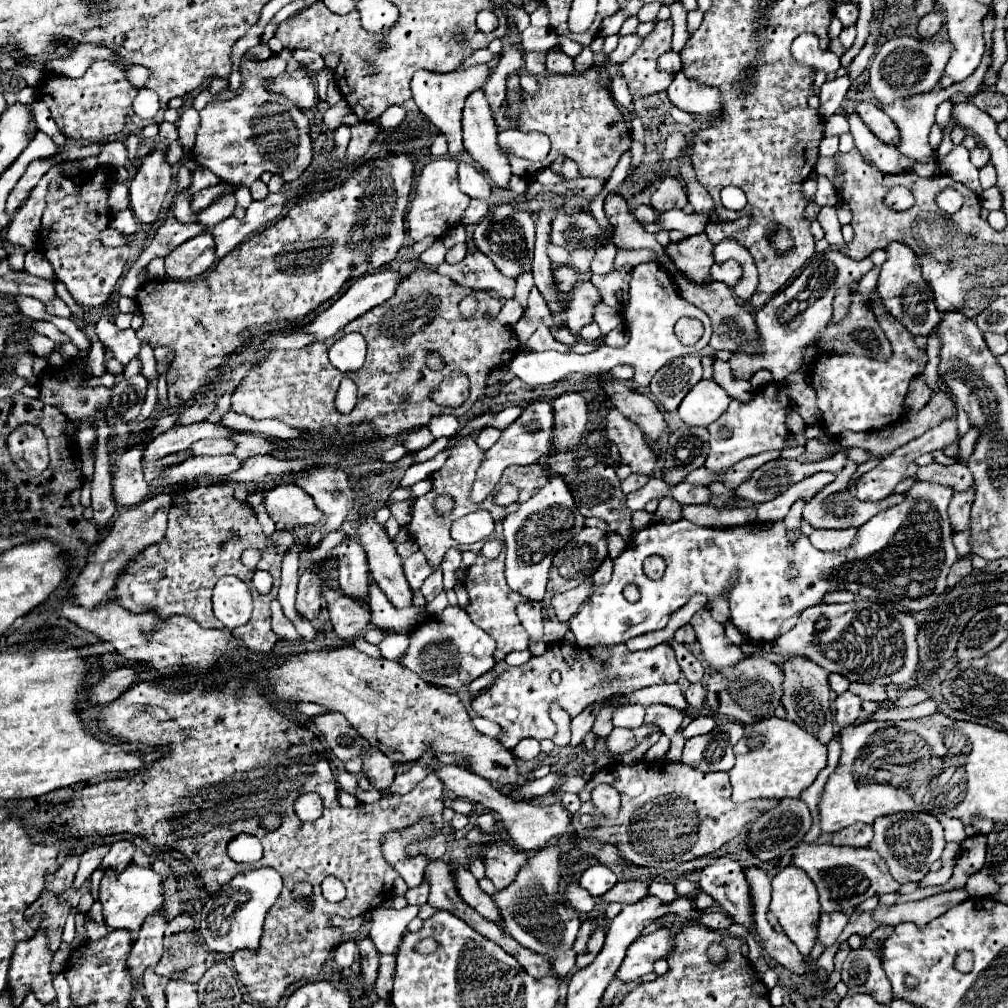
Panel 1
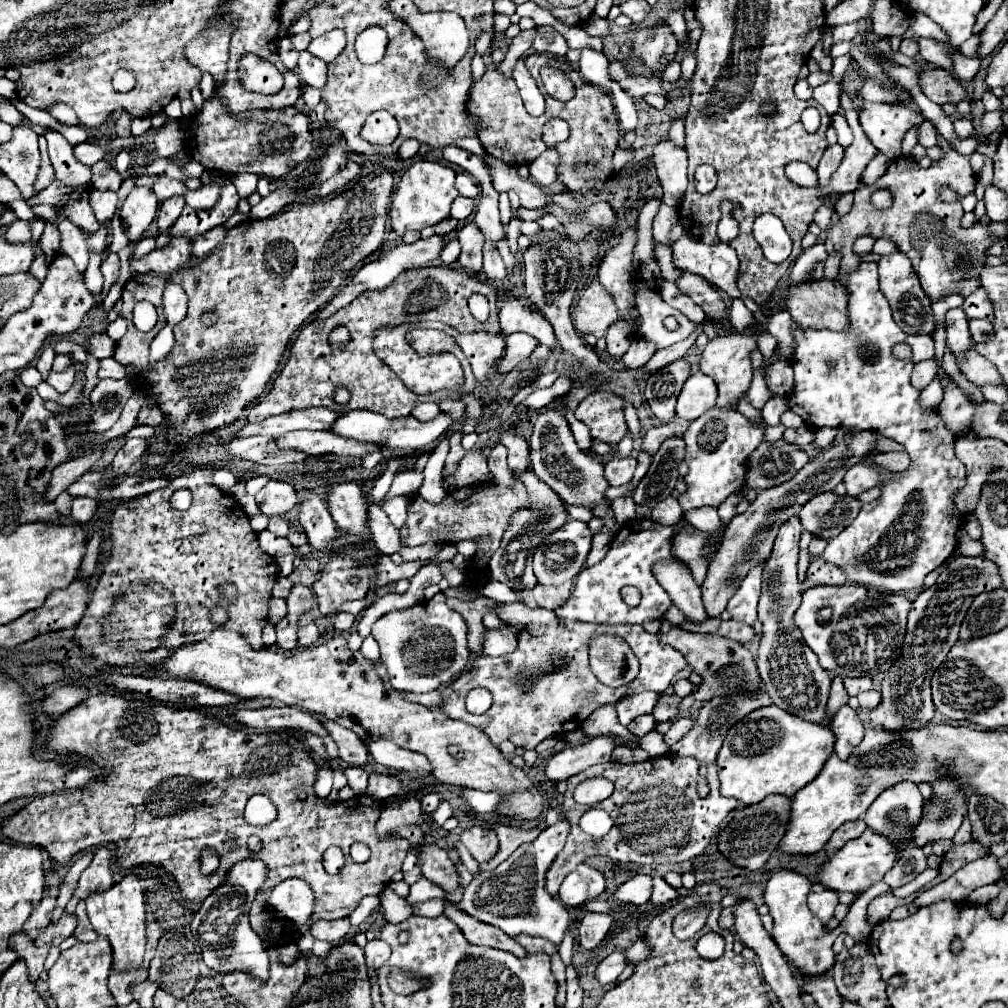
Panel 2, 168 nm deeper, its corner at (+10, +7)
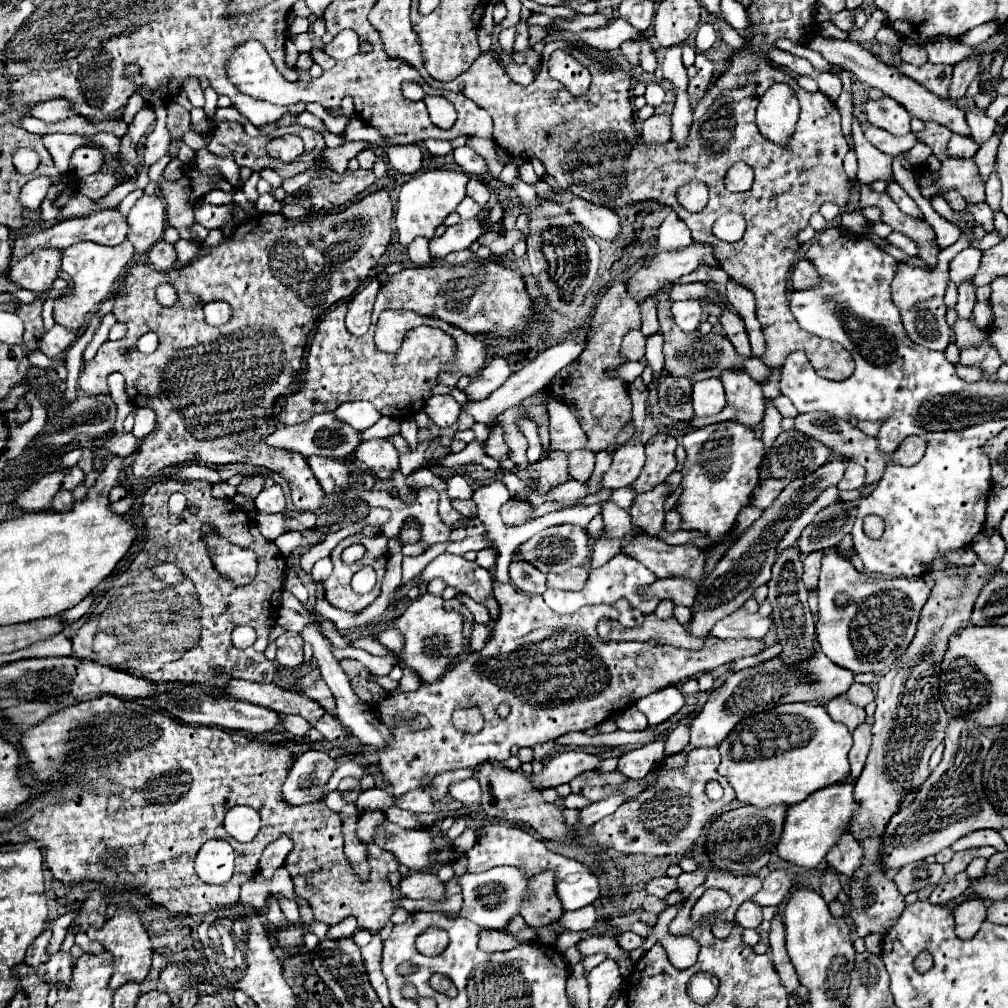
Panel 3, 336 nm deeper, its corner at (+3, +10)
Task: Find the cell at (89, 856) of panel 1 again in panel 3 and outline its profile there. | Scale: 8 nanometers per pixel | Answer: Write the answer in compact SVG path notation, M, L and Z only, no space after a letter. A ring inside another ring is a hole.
M65 913L63 917L53 921L53 927L51 927L53 929L53 937L51 937L51 943L49 943L49 953L57 953L61 949L63 937L65 937L67 929L71 927L73 919L75 919L75 913Z

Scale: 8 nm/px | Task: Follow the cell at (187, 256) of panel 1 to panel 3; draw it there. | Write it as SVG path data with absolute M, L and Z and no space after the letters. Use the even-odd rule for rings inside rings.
M157 241L157 245L153 245L153 249L147 253L147 257L153 263L153 267L159 271L169 271L177 261L177 253L175 253L173 245L167 241Z

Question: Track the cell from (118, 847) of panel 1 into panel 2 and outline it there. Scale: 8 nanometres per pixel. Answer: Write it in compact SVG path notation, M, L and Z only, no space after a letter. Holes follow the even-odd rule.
M100 848L94 854L92 864L82 872L80 882L74 890L74 896L78 900L86 900L92 892L100 892L112 886L112 870L110 870L112 852L108 848Z

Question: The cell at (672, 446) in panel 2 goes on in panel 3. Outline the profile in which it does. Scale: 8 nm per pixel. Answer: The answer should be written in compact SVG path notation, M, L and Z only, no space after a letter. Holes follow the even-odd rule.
M663 481L649 493L639 493L629 509L633 529L647 535L659 535L665 523L665 501L669 497L669 485Z

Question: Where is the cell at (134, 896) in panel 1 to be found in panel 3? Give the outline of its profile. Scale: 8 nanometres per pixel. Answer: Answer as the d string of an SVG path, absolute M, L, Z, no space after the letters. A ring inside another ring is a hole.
M119 907L117 913L111 919L107 919L101 929L89 927L87 935L91 939L99 941L115 957L115 971L113 971L113 977L109 981L109 987L111 989L117 989L117 987L121 987L127 981L139 981L141 983L145 979L145 975L151 969L153 949L151 949L149 931L141 923L141 915L139 915L137 909L133 909L133 907Z

